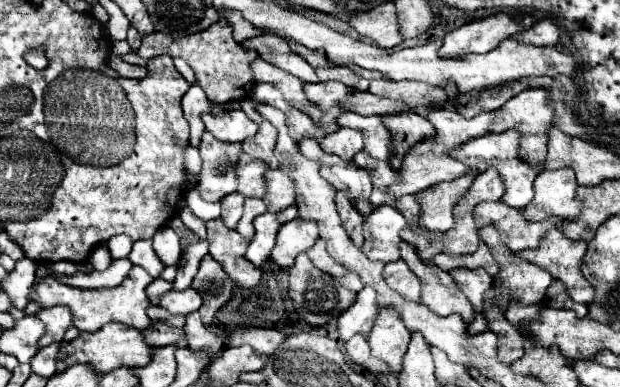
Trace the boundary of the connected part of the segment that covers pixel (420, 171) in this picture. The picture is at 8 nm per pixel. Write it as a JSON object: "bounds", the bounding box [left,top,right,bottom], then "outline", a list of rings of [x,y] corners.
{"bounds":[388,110,492,198],"outline":[[[432,110],[428,114],[428,120],[436,128],[436,134],[432,140],[424,140],[424,142],[418,142],[416,146],[412,146],[412,150],[408,150],[408,154],[404,156],[404,166],[400,166],[400,170],[398,170],[398,182],[388,188],[388,194],[394,198],[400,198],[404,194],[416,194],[434,184],[454,180],[460,174],[464,174],[466,166],[462,162],[450,158],[450,150],[458,148],[460,144],[464,144],[470,138],[488,134],[488,126],[492,124],[492,112],[482,112],[482,114],[466,120],[456,110]]]}

